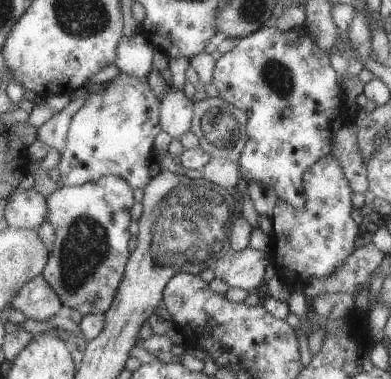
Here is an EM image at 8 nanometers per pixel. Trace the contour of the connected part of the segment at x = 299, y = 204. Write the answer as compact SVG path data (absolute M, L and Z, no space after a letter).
M263 26L239 39L232 50L217 58L214 62L212 83L219 92L219 98L247 115L247 140L238 160L240 177L245 184L253 180L263 188L273 190L277 200L283 200L295 210L301 210L305 206L302 174L318 158L331 152L331 134L344 118L339 98L342 90L338 86L336 72L329 64L328 53L316 46L304 26L285 32L277 27Z

